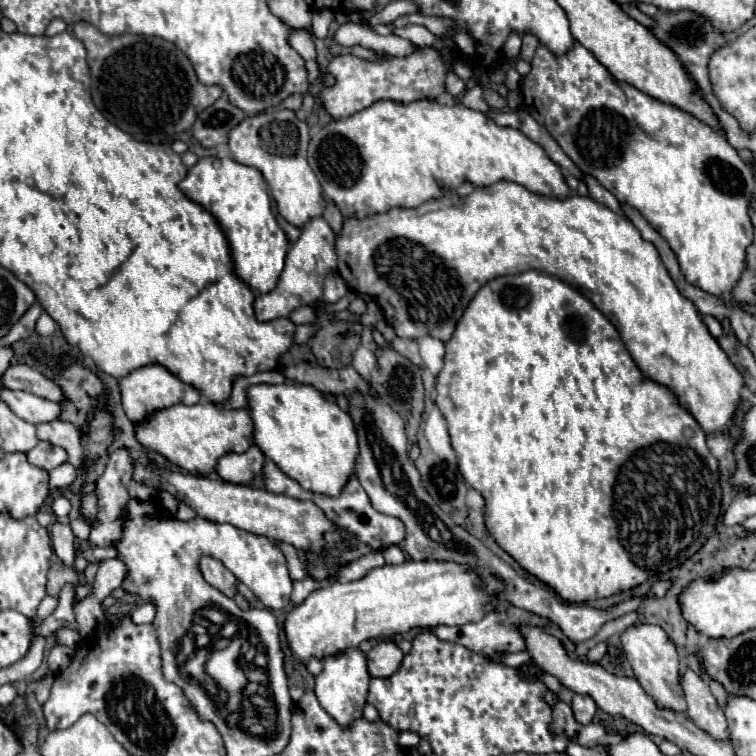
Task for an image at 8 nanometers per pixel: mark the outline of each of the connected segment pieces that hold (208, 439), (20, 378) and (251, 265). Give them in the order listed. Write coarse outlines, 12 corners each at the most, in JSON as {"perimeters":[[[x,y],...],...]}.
{"perimeters":[[[175,404],[137,440],[191,474],[251,446],[247,410]],[[25,364],[9,366],[1,380],[9,390],[31,392],[51,402],[63,390]],[[207,156],[179,188],[217,220],[259,294],[289,240],[261,172]]]}

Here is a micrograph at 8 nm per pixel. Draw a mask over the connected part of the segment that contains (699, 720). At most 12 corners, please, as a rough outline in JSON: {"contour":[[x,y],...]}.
{"contour":[[689,668],[681,674],[685,714],[715,740],[727,720],[709,686]]}

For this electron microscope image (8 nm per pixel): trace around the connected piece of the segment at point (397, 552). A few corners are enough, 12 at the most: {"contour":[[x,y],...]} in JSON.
{"contour":[[399,546],[385,548],[387,564],[401,564],[407,560]]}

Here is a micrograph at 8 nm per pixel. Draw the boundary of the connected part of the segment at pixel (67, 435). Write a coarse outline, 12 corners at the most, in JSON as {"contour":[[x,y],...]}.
{"contour":[[65,420],[37,424],[37,438],[63,446],[75,468],[83,466],[81,434]]}

